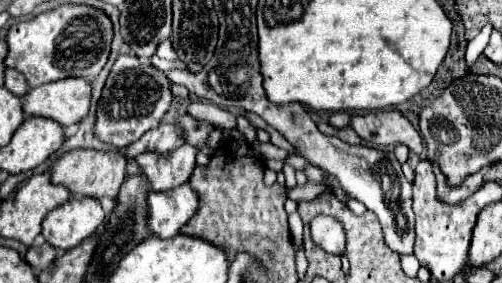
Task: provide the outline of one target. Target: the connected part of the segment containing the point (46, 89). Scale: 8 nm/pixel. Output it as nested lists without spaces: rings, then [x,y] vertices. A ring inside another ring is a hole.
[[[64,78],[52,84],[42,84],[40,88],[32,88],[22,98],[22,106],[30,116],[46,116],[62,126],[70,126],[88,114],[90,100],[92,86],[88,80]]]

